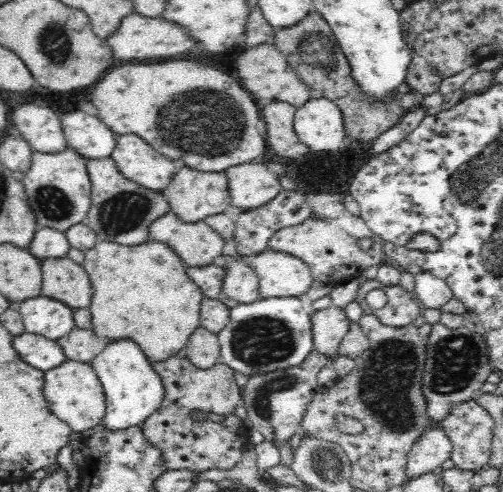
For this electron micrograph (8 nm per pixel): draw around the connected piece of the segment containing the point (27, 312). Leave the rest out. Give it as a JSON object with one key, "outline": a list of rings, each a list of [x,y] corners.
{"outline":[[[47,296],[29,298],[17,306],[21,312],[25,332],[59,340],[76,326],[73,309]]]}

